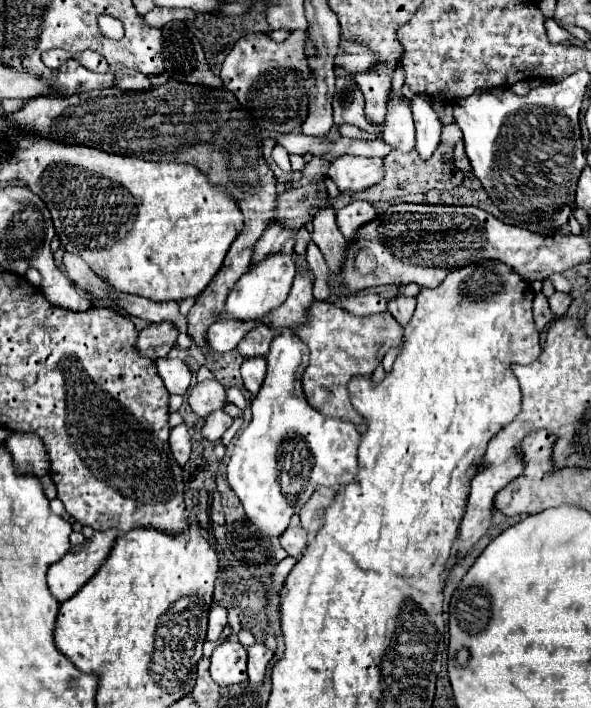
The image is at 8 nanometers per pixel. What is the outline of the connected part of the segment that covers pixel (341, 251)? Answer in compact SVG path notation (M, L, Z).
M330 207L320 209L316 213L312 225L314 225L312 241L320 247L330 273L338 275L338 269L342 269L342 257L346 257L348 241L342 237L342 233L336 225L336 211Z

